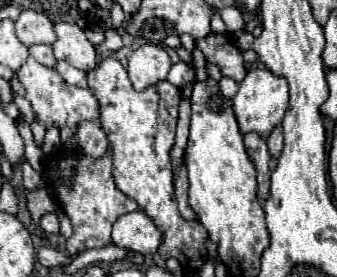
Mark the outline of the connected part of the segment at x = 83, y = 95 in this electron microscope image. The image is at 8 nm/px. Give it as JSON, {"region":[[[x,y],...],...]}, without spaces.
{"region":[[[28,56],[28,60],[22,64],[22,68],[16,74],[18,74],[22,86],[26,88],[26,98],[30,100],[32,110],[38,116],[38,122],[44,124],[46,128],[50,128],[50,126],[58,126],[58,128],[60,126],[70,126],[72,130],[76,130],[78,122],[100,118],[98,98],[90,90],[66,84],[64,78],[60,78],[60,74],[54,68],[48,68],[44,64],[36,62],[32,56]]]}

